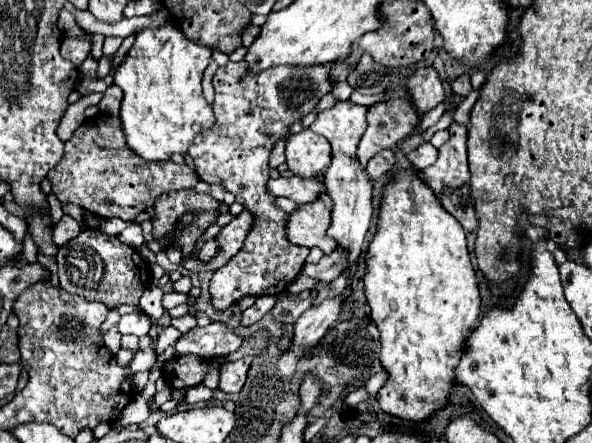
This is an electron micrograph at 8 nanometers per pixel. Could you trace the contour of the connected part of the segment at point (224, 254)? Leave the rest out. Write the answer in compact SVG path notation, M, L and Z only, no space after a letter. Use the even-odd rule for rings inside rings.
M244 209L238 217L232 217L232 221L228 225L222 227L222 231L216 235L216 243L218 243L218 253L210 259L210 261L200 261L200 259L189 259L181 261L180 265L186 267L192 273L204 273L204 271L214 271L218 267L222 267L230 257L234 257L234 253L240 251L242 241L250 229L250 213Z

